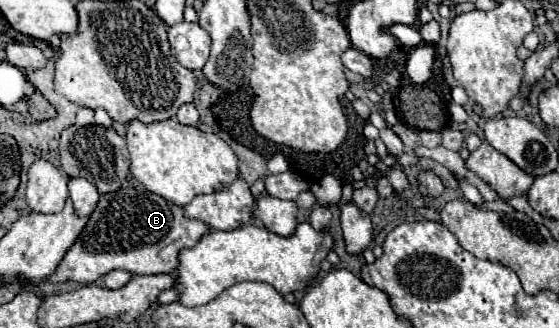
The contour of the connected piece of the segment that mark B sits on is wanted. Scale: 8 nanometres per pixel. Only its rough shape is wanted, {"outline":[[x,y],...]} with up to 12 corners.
{"outline":[[141,189],[105,193],[49,283],[171,273],[211,227]]}

